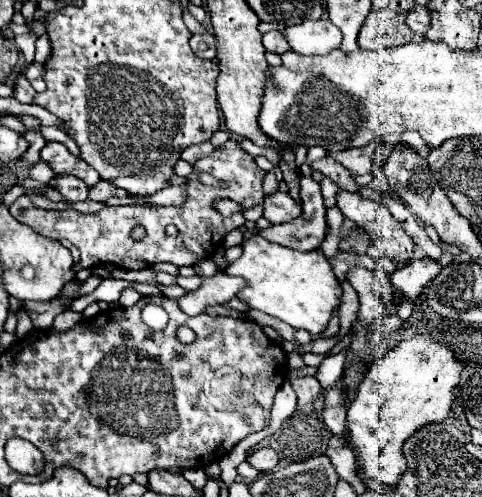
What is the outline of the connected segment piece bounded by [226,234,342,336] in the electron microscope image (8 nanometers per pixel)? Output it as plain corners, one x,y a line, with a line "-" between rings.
254,234
248,242
244,242
242,256
234,260
226,272
230,276
242,276
248,280
248,288
244,288
244,292
238,296
240,300
256,310
280,318
292,328
304,328
312,336
320,334
328,326
332,312
340,306
342,286
334,276
332,266
318,250
298,252
272,244
260,234

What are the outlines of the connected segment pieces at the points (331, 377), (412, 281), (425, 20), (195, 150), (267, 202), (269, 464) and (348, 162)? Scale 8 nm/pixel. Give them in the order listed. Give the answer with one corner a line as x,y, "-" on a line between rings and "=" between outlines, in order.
344,348
342,352
338,354
330,354
322,364
320,364
320,370
316,374
318,382
322,386
332,386
344,372
344,366
346,366
346,356
348,356
348,348
=
414,258
404,268
390,274
392,286
404,294
404,300
416,300
422,288
440,272
440,262
432,258
=
416,4
416,6
408,12
408,16
406,16
406,24
408,24
410,30
424,34
424,32
430,28
430,14
428,14
428,8
=
200,142
200,144
192,144
192,146
184,148
180,158
194,164
196,160
200,160
200,156
208,156
208,152
212,152
212,150
214,150
214,146
210,142
=
276,192
264,198
264,218
270,224
290,222
302,214
302,204
286,192
=
264,446
264,448
254,450
252,456
248,458
248,462
250,462
256,470
260,470
260,472
268,472
268,470
274,470
274,468
276,468
276,464
278,464
278,454
276,454
272,448
=
350,148
342,152
328,152
336,162
340,162
344,168
348,168
354,176
356,174
366,174
374,170
374,160
370,154
364,152
364,148

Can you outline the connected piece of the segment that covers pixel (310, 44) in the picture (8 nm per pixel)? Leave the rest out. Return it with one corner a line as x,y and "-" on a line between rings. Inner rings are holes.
328,18
304,20
304,24
286,28
284,36
290,48
300,54
324,54
342,42
342,32

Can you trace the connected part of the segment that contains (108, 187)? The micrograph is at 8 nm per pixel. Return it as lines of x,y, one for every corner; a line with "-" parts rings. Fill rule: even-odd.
100,180
100,182
96,182
96,184
90,186
88,199
94,200
94,202
104,202
104,200
108,200
110,196
120,196
120,198
124,198
124,196
128,196
128,192
120,190
120,188
114,186
114,184
108,184
108,182
104,182
104,180

